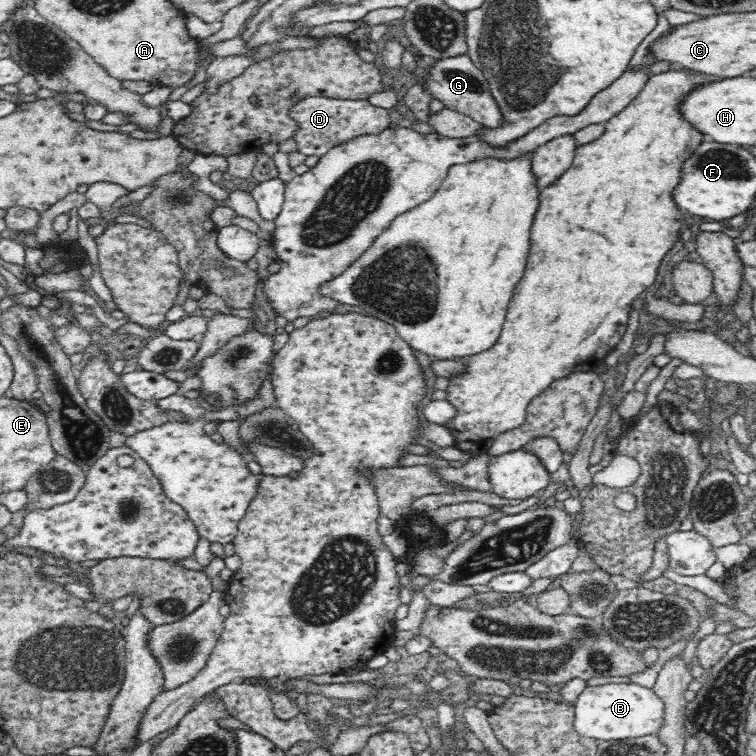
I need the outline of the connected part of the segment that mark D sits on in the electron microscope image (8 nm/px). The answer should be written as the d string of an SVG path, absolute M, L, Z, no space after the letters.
M306 96L298 100L290 110L290 117L298 122L298 130L292 139L297 142L297 150L306 156L319 158L337 144L354 140L356 137L378 134L390 126L390 110L378 108L368 100L340 100L322 96Z

